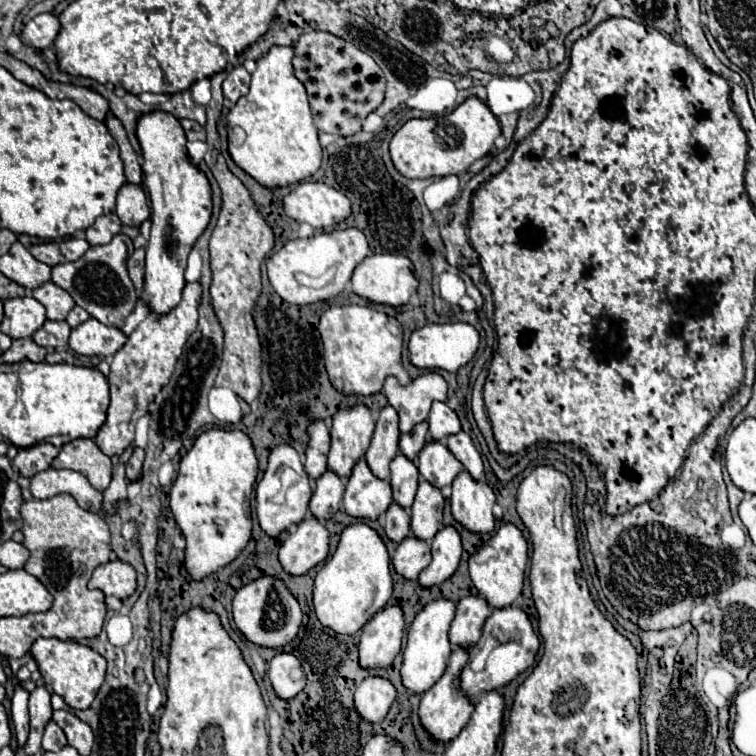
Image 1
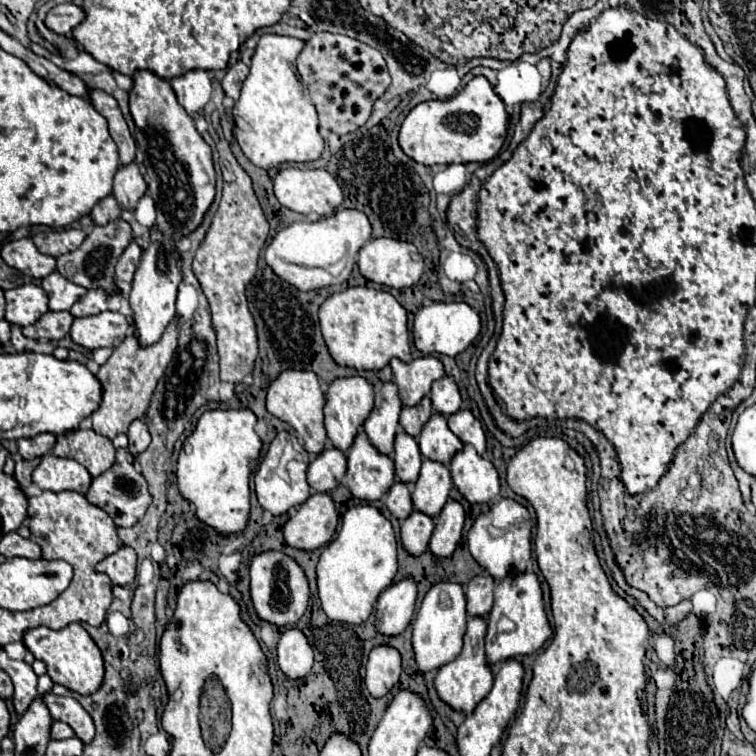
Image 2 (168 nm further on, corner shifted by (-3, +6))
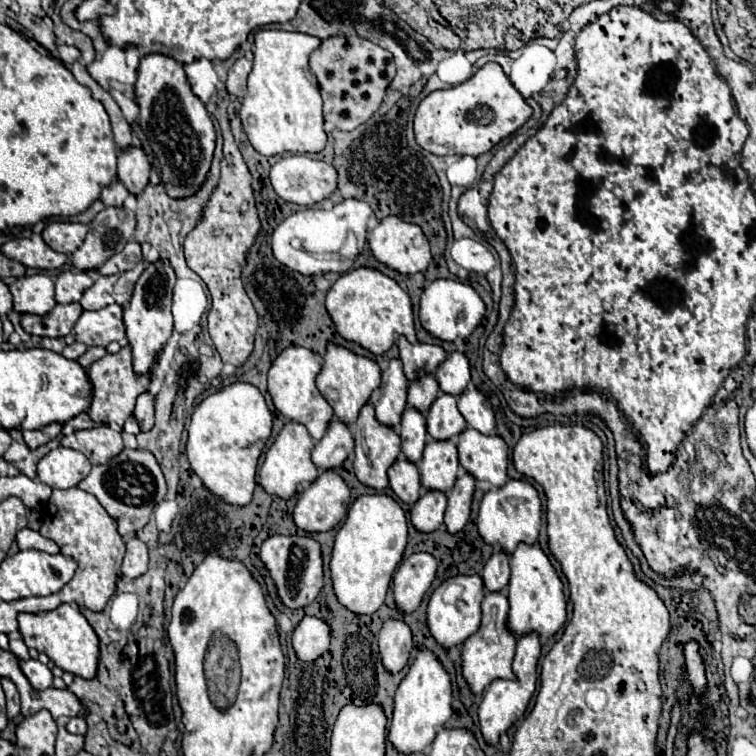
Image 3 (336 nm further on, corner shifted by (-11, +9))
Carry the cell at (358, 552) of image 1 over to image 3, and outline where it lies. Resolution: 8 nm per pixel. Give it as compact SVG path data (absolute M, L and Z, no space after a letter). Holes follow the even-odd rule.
M385 493L357 497L345 523L337 531L331 557L331 579L339 601L357 615L375 613L385 601L393 573L403 559L405 545L407 517L401 505Z

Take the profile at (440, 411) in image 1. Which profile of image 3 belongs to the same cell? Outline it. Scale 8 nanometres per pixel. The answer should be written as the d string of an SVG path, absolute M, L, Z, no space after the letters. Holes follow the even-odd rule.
M453 351L447 359L435 369L435 377L439 381L441 391L449 395L459 395L471 381L469 375L469 359L463 351Z

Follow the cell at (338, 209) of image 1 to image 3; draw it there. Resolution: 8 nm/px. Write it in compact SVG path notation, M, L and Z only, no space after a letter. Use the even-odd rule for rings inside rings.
M287 155L279 159L271 167L269 179L271 179L275 193L281 199L289 203L297 203L297 205L307 205L307 207L323 201L337 189L337 171L333 169L333 165L317 161L317 159L309 159L307 155Z

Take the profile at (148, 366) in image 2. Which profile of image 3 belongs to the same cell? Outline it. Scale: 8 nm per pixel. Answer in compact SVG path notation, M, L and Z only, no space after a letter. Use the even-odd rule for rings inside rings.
M129 347L121 349L115 355L107 353L105 357L91 363L91 367L87 369L87 377L89 377L89 383L91 383L91 405L87 409L89 417L97 425L109 425L109 427L121 431L125 419L135 409L137 395L149 389L149 377L135 375L133 365L131 365L131 349Z

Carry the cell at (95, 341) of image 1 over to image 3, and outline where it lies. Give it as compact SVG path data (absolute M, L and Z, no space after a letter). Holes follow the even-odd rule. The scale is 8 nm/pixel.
M107 305L99 311L83 311L75 323L75 339L87 347L107 347L111 341L125 339L123 309L119 305Z

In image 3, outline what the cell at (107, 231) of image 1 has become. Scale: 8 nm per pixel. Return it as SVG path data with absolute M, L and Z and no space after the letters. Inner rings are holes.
M115 179L101 191L101 201L107 207L121 207L127 195L129 195L129 191L125 189L125 185L119 179Z

